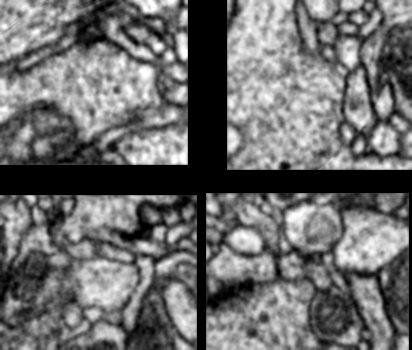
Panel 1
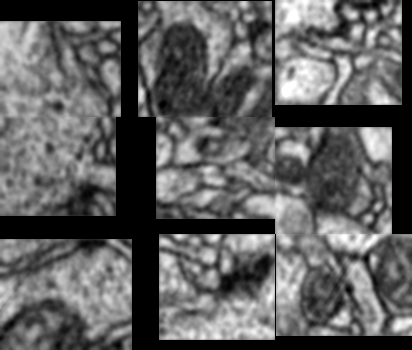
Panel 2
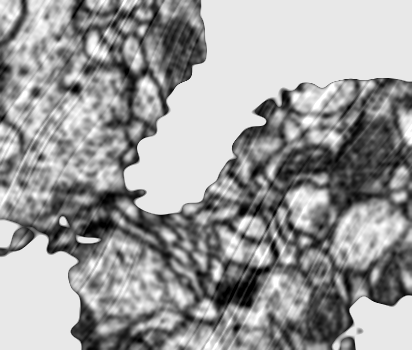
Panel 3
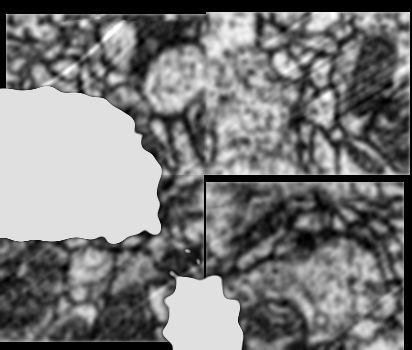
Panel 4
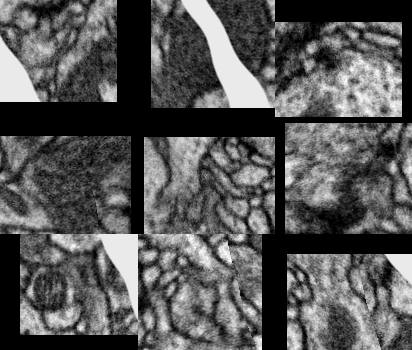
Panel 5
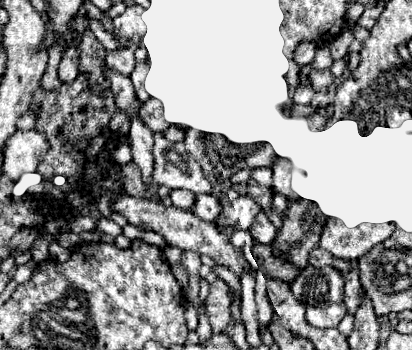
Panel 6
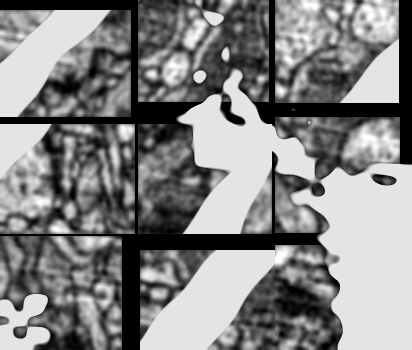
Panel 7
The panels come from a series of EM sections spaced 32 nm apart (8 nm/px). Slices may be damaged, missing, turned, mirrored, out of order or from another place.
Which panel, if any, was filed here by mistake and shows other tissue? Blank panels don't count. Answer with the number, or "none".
none

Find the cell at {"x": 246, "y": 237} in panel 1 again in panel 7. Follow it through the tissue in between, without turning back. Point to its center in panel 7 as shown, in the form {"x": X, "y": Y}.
{"x": 127, "y": 128}

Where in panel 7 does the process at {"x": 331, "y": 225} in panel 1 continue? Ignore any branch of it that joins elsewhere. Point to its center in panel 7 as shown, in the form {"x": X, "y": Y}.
{"x": 177, "y": 66}

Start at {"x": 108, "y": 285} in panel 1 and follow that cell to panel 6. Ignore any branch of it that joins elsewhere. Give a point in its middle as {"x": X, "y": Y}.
{"x": 321, "y": 80}

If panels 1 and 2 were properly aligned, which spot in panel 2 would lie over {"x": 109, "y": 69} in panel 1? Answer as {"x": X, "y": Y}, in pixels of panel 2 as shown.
{"x": 110, "y": 271}

